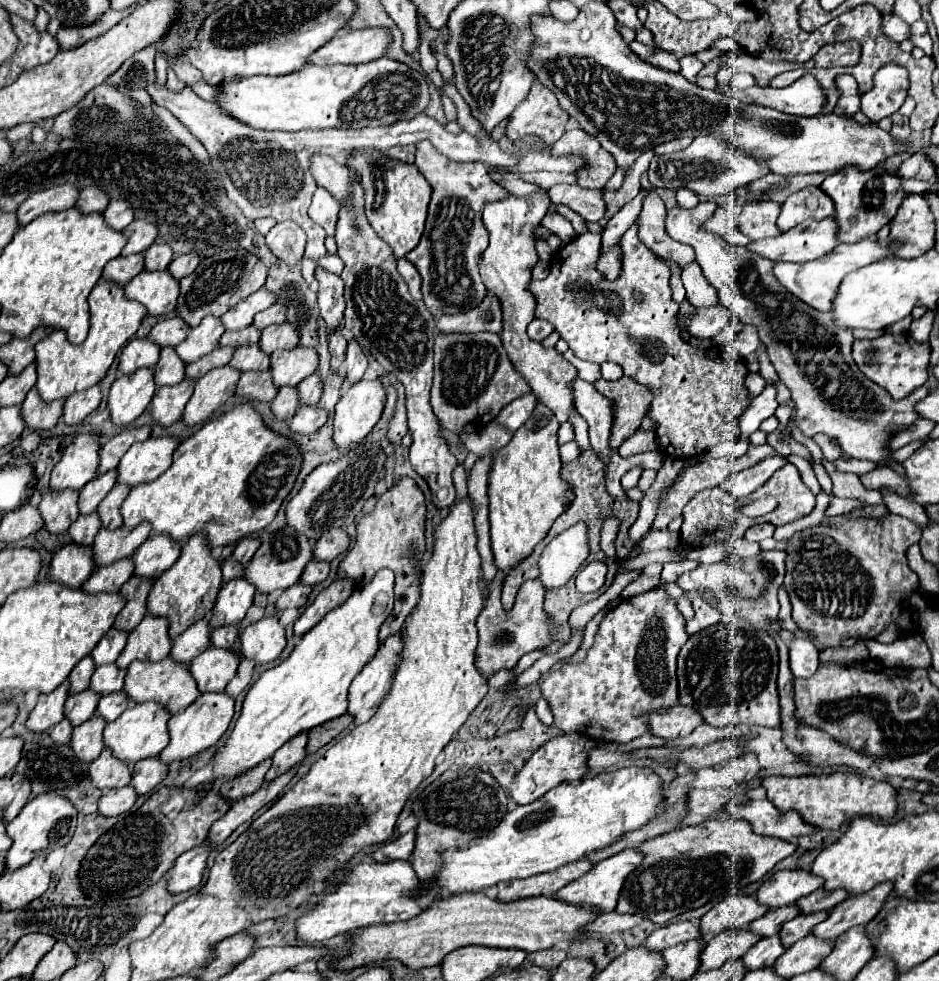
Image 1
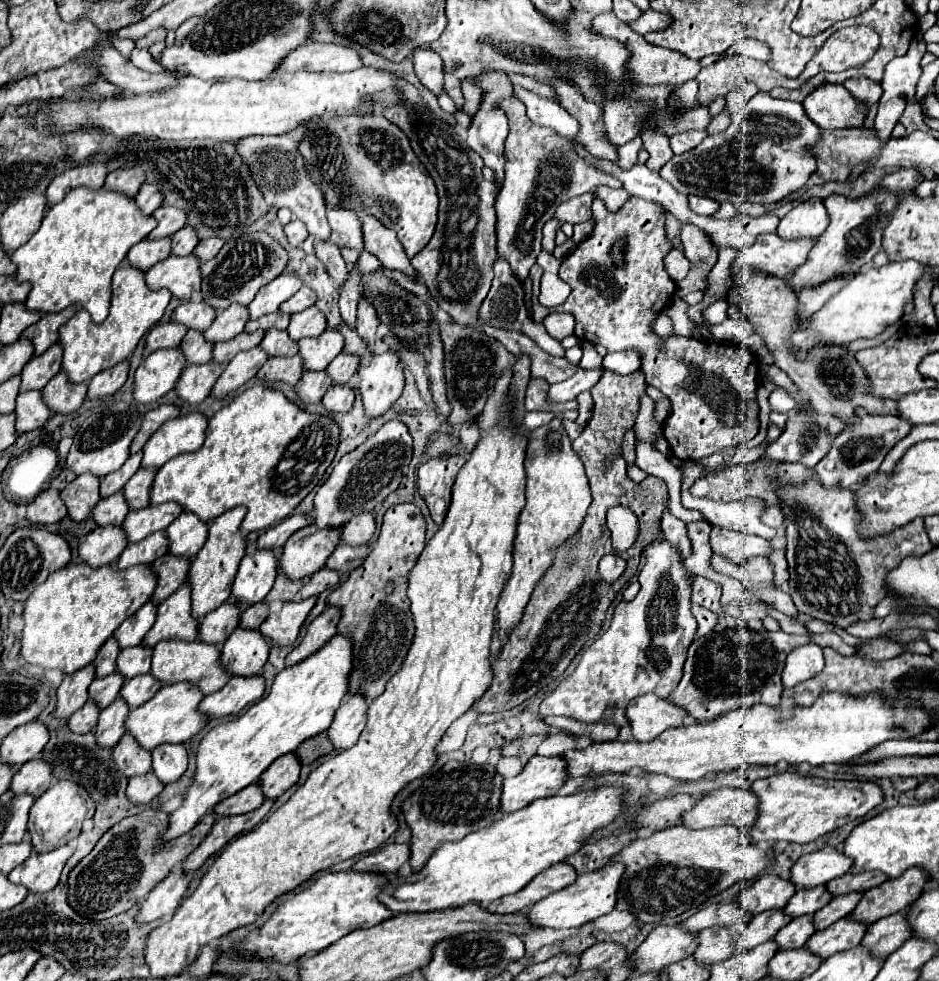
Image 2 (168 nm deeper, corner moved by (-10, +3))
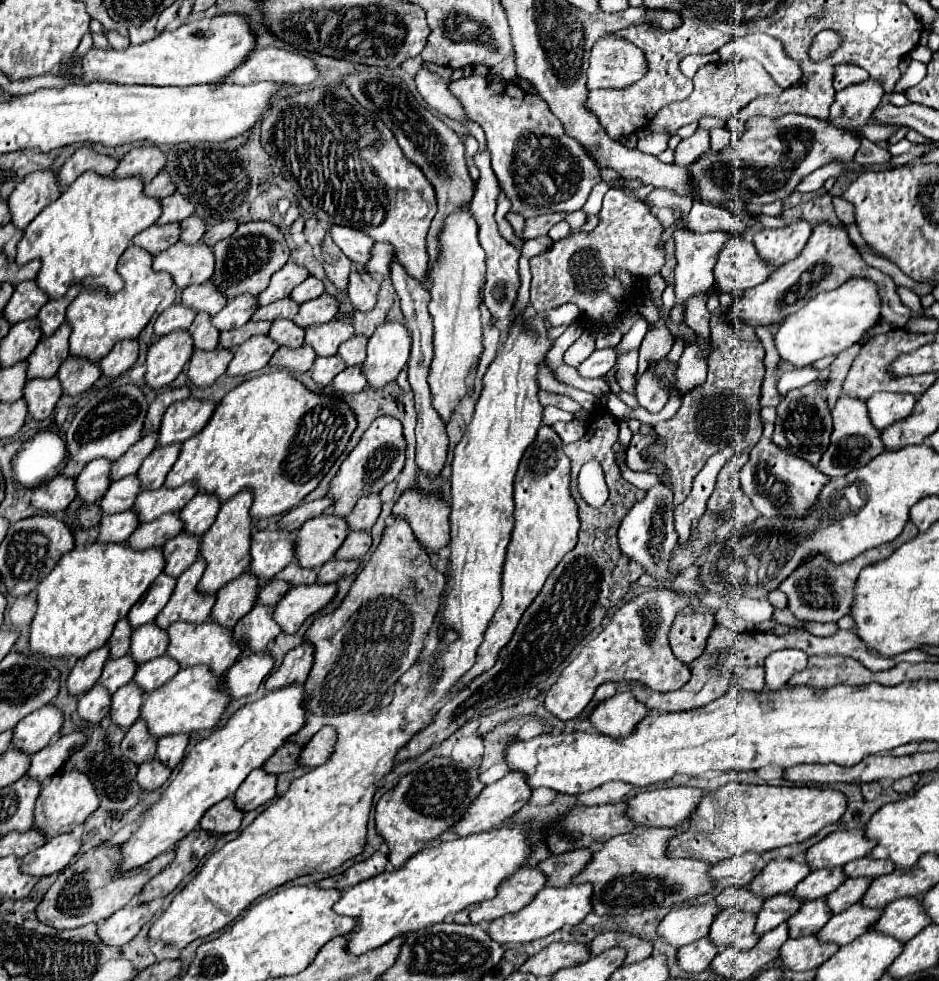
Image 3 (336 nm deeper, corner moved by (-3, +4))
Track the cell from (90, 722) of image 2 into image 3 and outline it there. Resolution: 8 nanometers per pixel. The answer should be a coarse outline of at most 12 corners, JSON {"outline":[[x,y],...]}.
{"outline":[[94,684],[78,698],[78,716],[98,724],[110,710],[110,694]]}

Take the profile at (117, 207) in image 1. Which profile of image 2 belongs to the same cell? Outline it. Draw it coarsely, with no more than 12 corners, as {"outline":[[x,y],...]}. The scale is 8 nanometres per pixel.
{"outline":[[145,183],[135,201],[143,215],[151,215],[163,195],[157,185]]}

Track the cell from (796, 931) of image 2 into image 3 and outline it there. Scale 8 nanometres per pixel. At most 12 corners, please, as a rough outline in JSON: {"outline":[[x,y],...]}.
{"outline":[[824,898],[786,922],[790,938],[814,936],[830,918]]}

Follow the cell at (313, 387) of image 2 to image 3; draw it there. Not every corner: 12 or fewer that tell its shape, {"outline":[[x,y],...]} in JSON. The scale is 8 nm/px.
{"outline":[[338,356],[316,358],[312,380],[324,388],[346,368]]}

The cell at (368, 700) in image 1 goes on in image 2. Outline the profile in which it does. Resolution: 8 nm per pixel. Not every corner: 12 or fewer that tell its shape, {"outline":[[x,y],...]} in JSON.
{"outline":[[363,695],[345,697],[329,741],[333,751],[357,743],[367,717]]}

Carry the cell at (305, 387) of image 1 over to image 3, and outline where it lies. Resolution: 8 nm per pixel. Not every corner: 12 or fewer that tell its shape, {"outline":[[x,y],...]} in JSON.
{"outline":[[352,336],[338,348],[346,366],[366,358],[364,336]]}

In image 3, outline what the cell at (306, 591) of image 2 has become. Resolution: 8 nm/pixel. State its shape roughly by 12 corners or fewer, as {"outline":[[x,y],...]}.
{"outline":[[328,560],[318,570],[320,584],[356,572],[360,560]]}

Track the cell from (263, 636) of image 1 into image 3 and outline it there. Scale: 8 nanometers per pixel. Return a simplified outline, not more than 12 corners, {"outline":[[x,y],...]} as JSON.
{"outline":[[336,584],[296,586],[276,604],[274,620],[294,634],[326,606]]}

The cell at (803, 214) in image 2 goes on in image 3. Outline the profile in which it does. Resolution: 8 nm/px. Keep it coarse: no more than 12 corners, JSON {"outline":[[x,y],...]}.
{"outline":[[806,218],[760,228],[754,244],[780,266],[802,252],[812,234]]}

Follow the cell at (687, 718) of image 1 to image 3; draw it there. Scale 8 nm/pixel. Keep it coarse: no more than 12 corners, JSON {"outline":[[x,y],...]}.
{"outline":[[632,694],[594,708],[592,726],[612,738],[630,736],[648,716]]}

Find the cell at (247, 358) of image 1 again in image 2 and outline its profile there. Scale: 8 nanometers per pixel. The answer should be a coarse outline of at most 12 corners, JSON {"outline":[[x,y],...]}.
{"outline":[[269,329],[261,347],[271,355],[297,355],[287,331]]}

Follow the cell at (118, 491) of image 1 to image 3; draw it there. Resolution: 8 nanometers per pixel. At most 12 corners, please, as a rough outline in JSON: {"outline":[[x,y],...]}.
{"outline":[[180,446],[154,450],[136,472],[140,490],[158,490]]}

